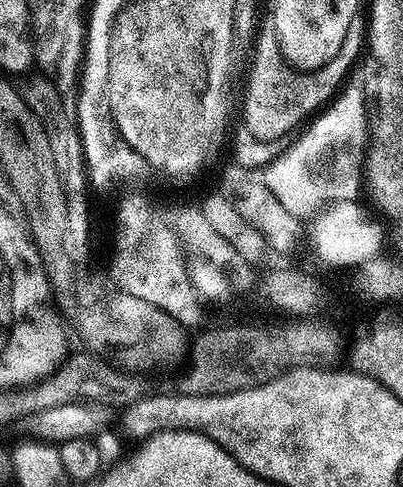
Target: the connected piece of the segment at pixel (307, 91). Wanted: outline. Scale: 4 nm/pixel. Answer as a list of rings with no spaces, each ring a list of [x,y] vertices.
[[[356,16],[352,24],[348,24],[348,32],[344,36],[344,44],[340,44],[340,52],[336,52],[336,56],[332,56],[332,60],[328,60],[328,64],[320,69],[307,72],[295,70],[286,61],[281,48],[274,50],[278,37],[273,25],[266,24],[254,42],[252,59],[255,67],[251,78],[250,101],[247,110],[240,115],[252,136],[262,144],[268,144],[292,133],[305,118],[305,122],[313,119],[342,90],[347,81],[346,73],[353,68],[358,53],[363,53],[364,43],[367,41],[367,23],[365,17]]]

